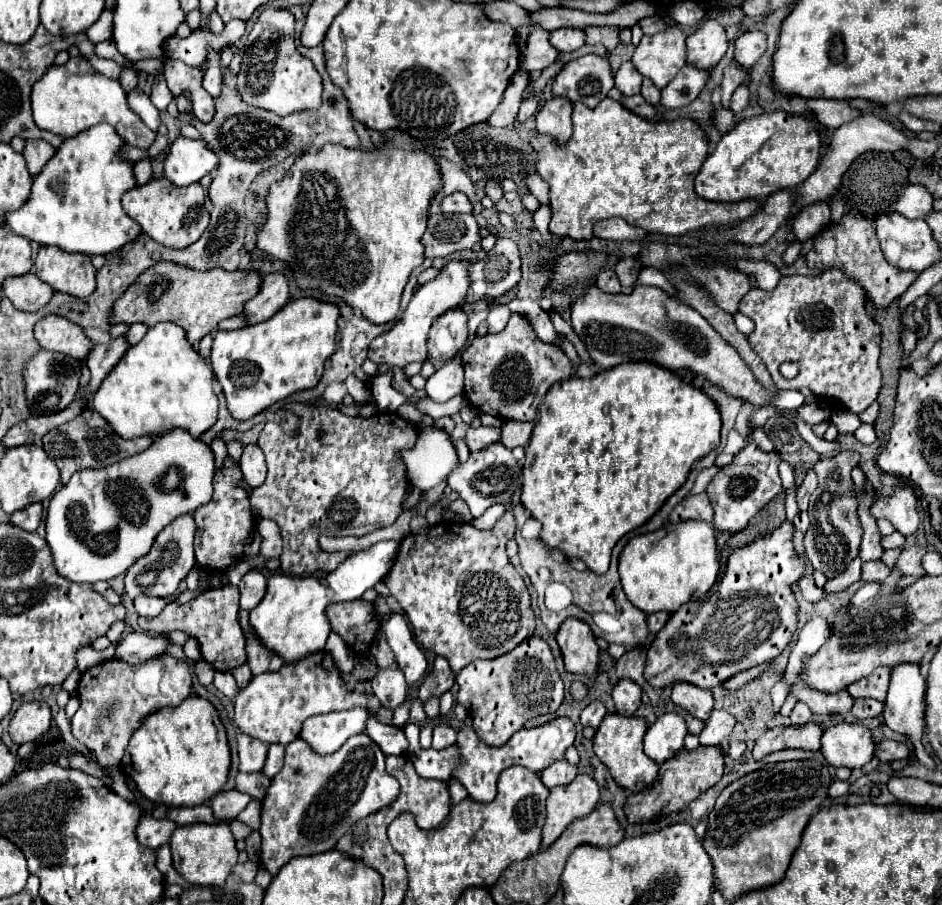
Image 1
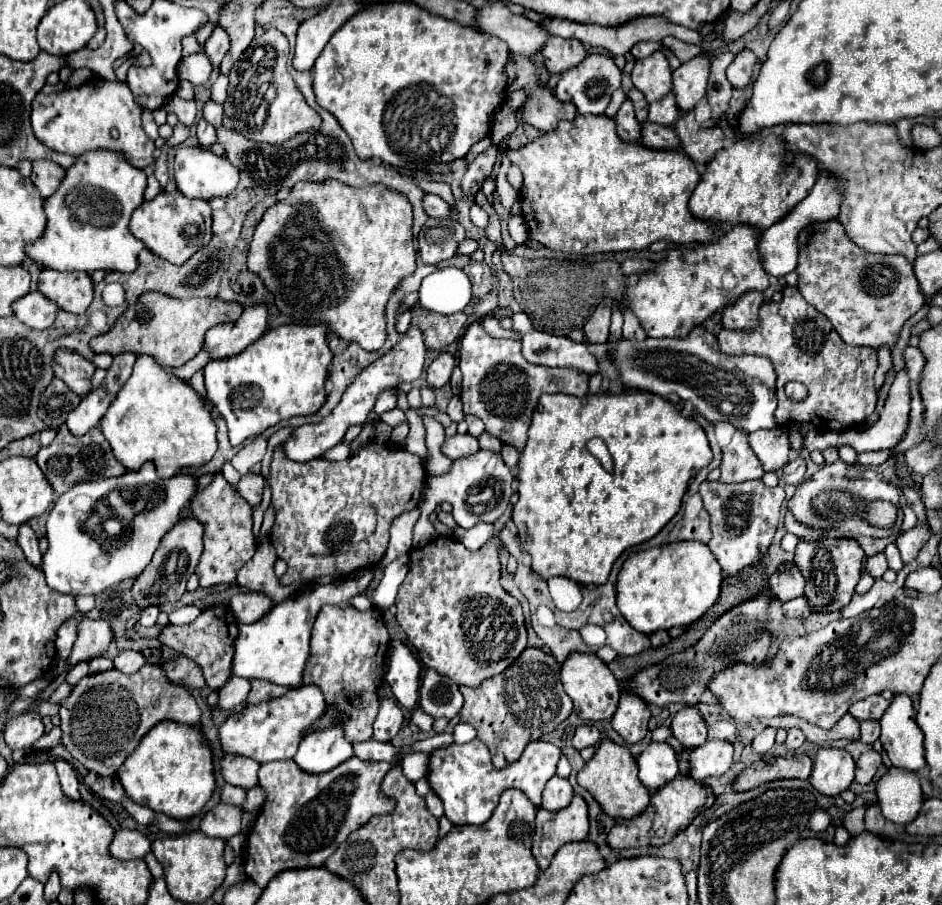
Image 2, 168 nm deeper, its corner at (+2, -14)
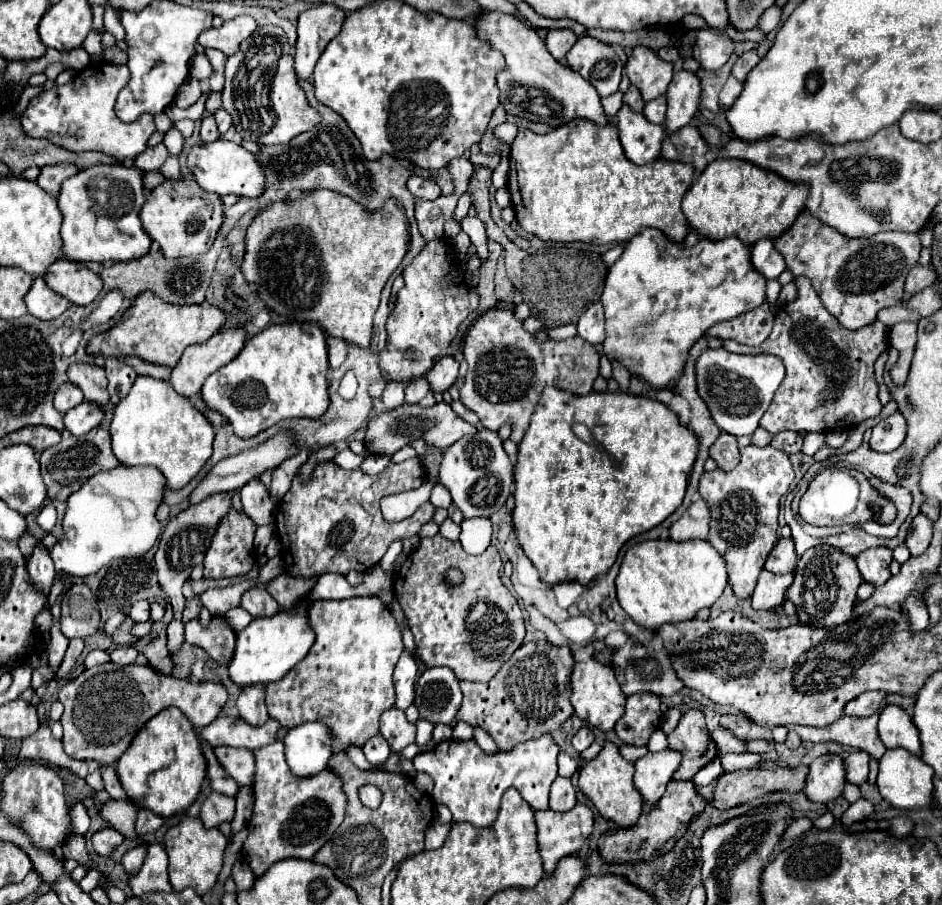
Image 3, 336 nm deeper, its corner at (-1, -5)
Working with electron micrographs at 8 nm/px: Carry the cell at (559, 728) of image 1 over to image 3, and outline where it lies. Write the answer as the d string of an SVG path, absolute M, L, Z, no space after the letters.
M543 735L539 739L523 741L515 749L511 749L507 753L497 753L497 755L483 753L481 747L475 741L465 741L465 743L443 741L439 745L435 745L435 749L417 755L413 759L413 767L415 767L417 773L427 773L435 781L433 799L437 803L443 803L443 805L449 807L449 811L453 813L453 821L467 821L467 823L473 823L477 827L489 827L497 819L497 815L499 815L499 799L503 797L503 793L509 787L515 787L531 809L535 809L535 811L547 809L549 787L557 777L557 753L559 753L559 747L551 739L551 735Z

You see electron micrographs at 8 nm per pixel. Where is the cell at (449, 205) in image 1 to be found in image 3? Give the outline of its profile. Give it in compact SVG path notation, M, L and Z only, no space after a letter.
M413 175L407 179L407 189L415 195L415 197L421 197L421 199L435 199L439 197L439 187L433 183L433 181L427 181L419 175Z

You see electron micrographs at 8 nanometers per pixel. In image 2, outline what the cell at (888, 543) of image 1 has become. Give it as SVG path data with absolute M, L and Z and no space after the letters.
M884 552L866 558L866 572L870 572L874 578L880 578L886 570L888 570L888 564L886 564L886 556L884 556Z

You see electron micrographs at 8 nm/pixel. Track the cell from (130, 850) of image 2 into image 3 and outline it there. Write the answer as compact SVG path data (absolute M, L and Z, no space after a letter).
M111 827L101 829L93 835L93 851L97 855L111 855L121 843L123 843L123 835Z

